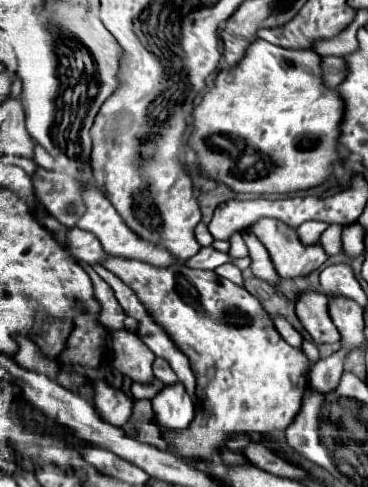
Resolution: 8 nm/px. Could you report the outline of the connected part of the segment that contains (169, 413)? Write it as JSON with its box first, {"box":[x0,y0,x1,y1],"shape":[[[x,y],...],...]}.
{"box":[153,383,195,429],"shape":[[[183,383],[163,385],[163,389],[153,397],[153,411],[163,427],[183,429],[191,423],[195,406]]]}

